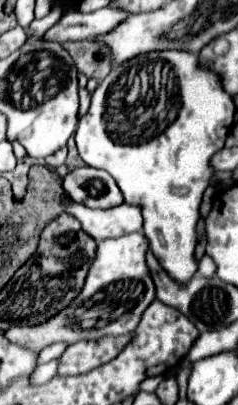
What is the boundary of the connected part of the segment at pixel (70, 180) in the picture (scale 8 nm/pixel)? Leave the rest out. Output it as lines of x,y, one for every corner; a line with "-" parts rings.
81,166
63,178
63,190
79,204
91,208
111,208
123,204
123,196
109,172

